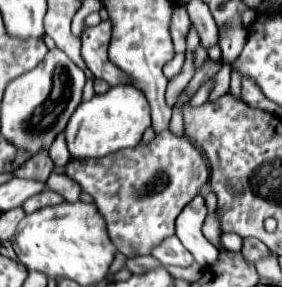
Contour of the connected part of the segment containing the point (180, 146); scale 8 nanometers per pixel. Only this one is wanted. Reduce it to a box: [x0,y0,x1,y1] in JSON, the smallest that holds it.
[65,131,209,257]

